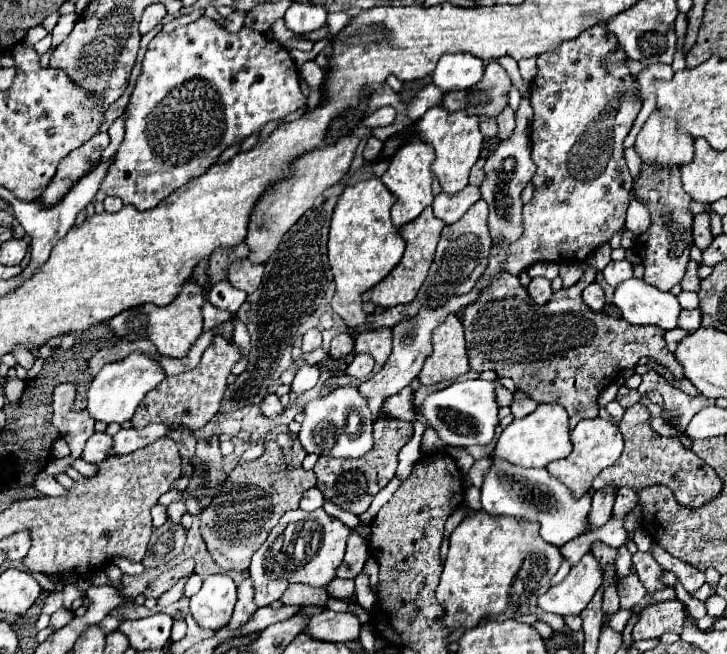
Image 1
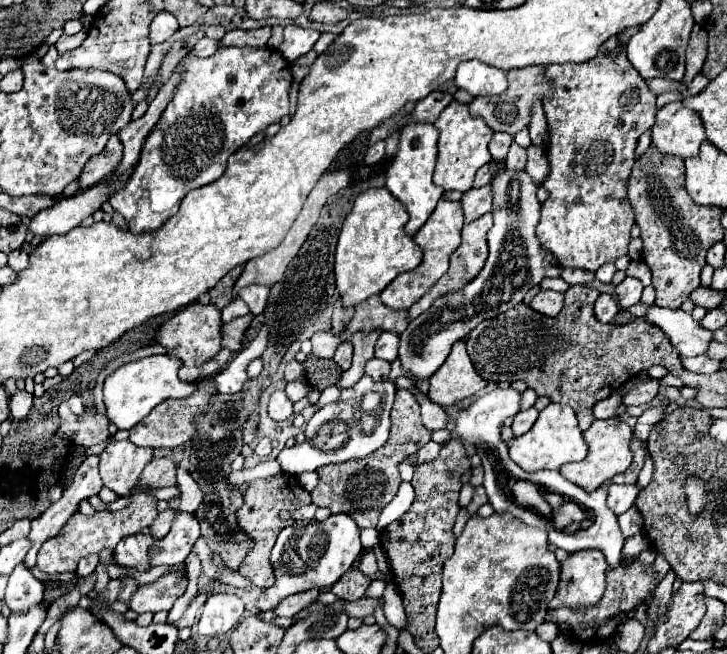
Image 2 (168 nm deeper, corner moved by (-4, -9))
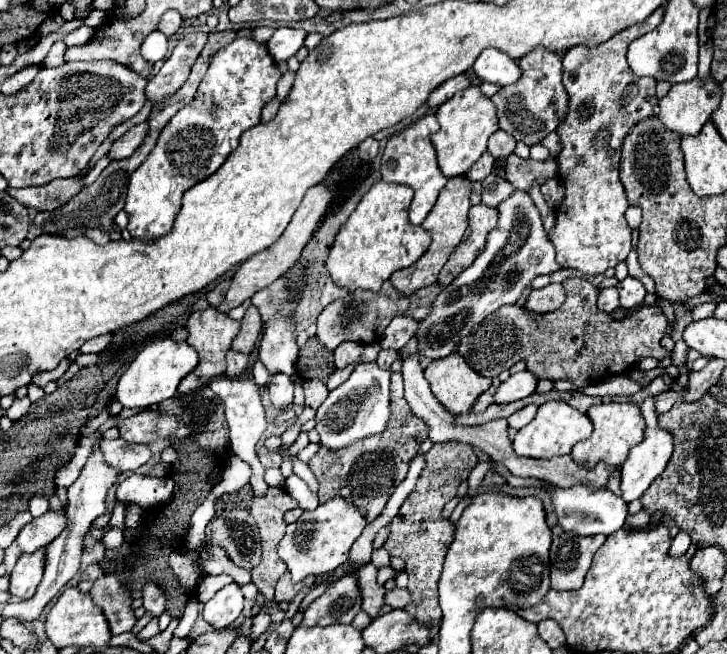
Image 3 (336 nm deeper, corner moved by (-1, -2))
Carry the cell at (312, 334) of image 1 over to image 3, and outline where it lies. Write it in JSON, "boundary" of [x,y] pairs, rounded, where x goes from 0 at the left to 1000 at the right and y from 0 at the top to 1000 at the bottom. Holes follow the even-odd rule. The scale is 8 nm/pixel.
{"boundary":[[[534,430],[525,436],[523,445],[503,445],[503,442],[490,442],[487,448],[481,448],[476,457],[470,460],[459,460],[454,463],[437,485],[435,497],[435,515],[440,524],[446,524],[448,534],[462,534],[470,521],[495,521],[495,524],[512,524],[512,521],[523,521],[525,509],[531,503],[531,497],[545,485],[545,482],[558,482],[567,485],[572,491],[583,488],[591,476],[591,466],[597,460],[597,454],[608,445],[608,439],[600,436],[589,436],[572,448],[567,448],[564,454],[550,451]]]}

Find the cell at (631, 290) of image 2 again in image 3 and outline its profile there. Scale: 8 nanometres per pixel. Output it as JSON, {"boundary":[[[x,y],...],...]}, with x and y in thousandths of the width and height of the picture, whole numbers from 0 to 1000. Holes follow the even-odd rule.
{"boundary":[[[861,424],[858,430],[850,433],[850,448],[853,448],[853,466],[858,472],[869,472],[869,469],[883,466],[889,442],[886,442],[886,436],[878,427]]]}

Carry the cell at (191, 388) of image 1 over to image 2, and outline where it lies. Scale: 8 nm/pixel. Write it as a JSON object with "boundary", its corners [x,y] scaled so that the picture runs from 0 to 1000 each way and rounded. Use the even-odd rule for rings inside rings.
{"boundary":[[[276,581],[274,596],[265,606],[260,606],[254,612],[249,609],[249,612],[221,615],[221,621],[216,621],[216,627],[210,627],[210,633],[205,633],[205,639],[199,639],[199,645],[191,645],[188,651],[183,651],[183,657],[177,657],[177,673],[188,682],[210,685],[210,688],[213,685],[241,685],[241,682],[254,679],[268,664],[265,642],[287,624],[287,612],[293,602],[296,602],[293,587],[287,581]]]}

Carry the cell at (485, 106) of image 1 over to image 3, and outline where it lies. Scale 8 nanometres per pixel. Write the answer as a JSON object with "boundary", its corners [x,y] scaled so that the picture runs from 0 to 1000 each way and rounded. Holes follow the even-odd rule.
{"boundary":[[[740,72],[713,90],[713,102],[718,102],[718,118],[704,130],[691,133],[674,151],[682,161],[688,197],[702,203],[710,216],[735,222],[768,194],[781,167],[781,142],[773,130],[773,87],[762,78]]]}

